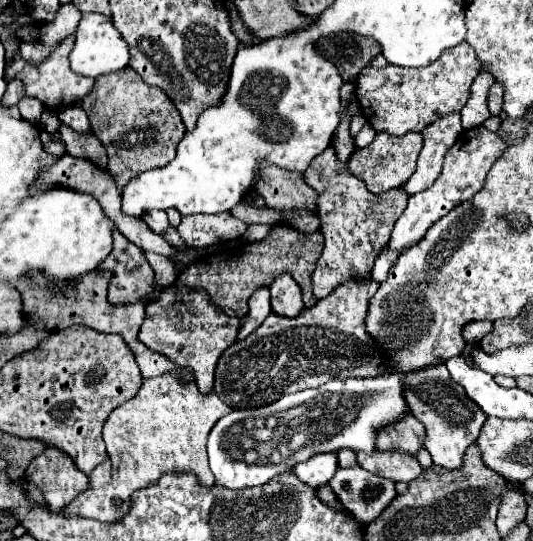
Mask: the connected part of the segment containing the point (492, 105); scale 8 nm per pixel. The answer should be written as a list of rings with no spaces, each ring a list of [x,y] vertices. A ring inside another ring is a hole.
[[[493,83],[493,87],[489,89],[489,109],[501,109],[503,105],[503,89],[501,85]]]

